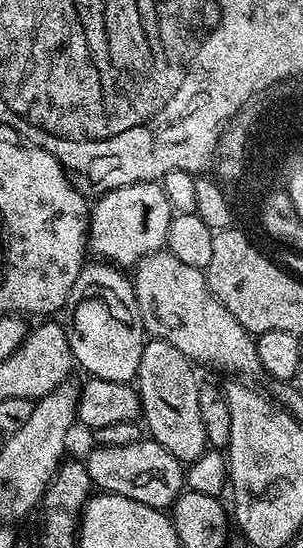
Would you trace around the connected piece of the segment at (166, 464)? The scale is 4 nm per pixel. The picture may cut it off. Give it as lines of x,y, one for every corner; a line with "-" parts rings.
142,440
126,446
98,445
84,459
89,481
98,491
127,496
156,510
172,507
186,489
183,464
167,448
152,440

